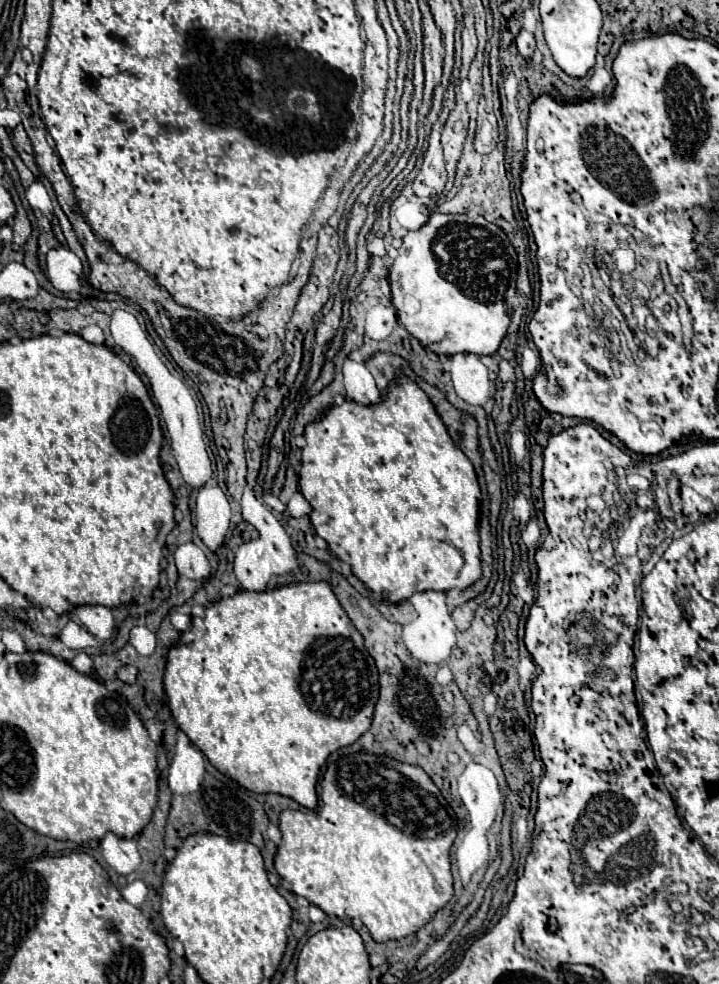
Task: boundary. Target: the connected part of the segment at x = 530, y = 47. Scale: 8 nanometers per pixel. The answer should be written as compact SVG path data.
M523 29L523 31L517 35L515 43L517 43L517 51L519 51L519 55L521 55L523 59L531 61L531 59L533 59L533 51L535 51L535 39L533 39L533 35L527 33L527 31Z

